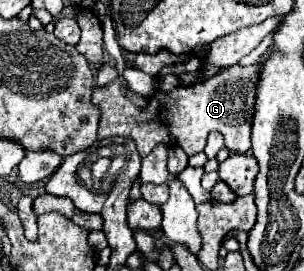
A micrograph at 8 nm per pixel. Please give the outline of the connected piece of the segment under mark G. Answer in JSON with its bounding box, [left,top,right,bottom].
[92,57,264,157]

